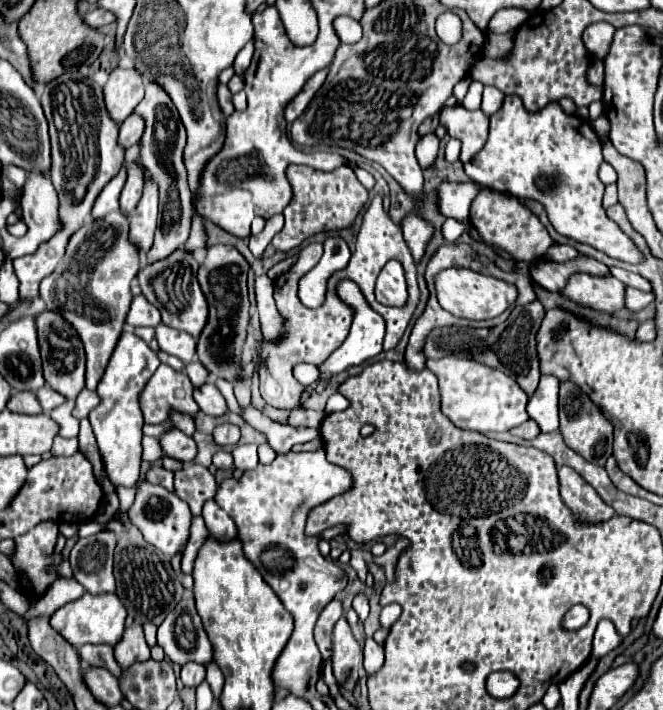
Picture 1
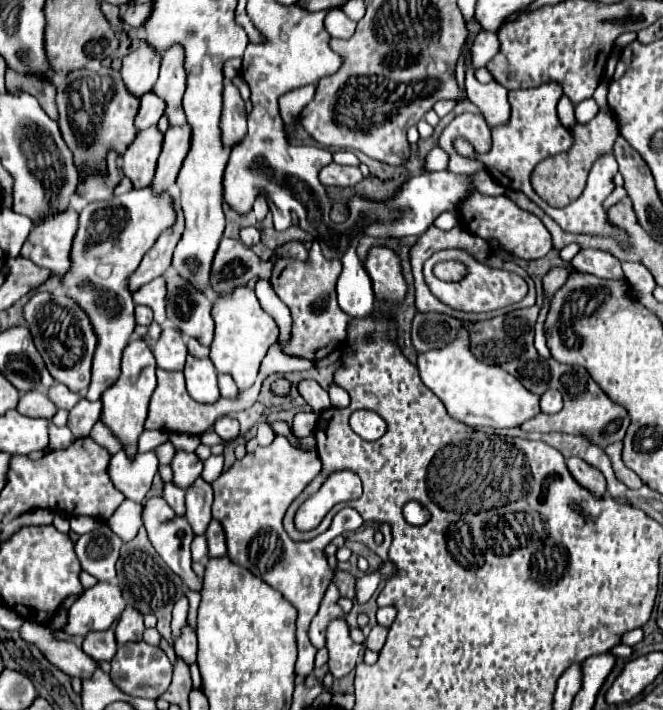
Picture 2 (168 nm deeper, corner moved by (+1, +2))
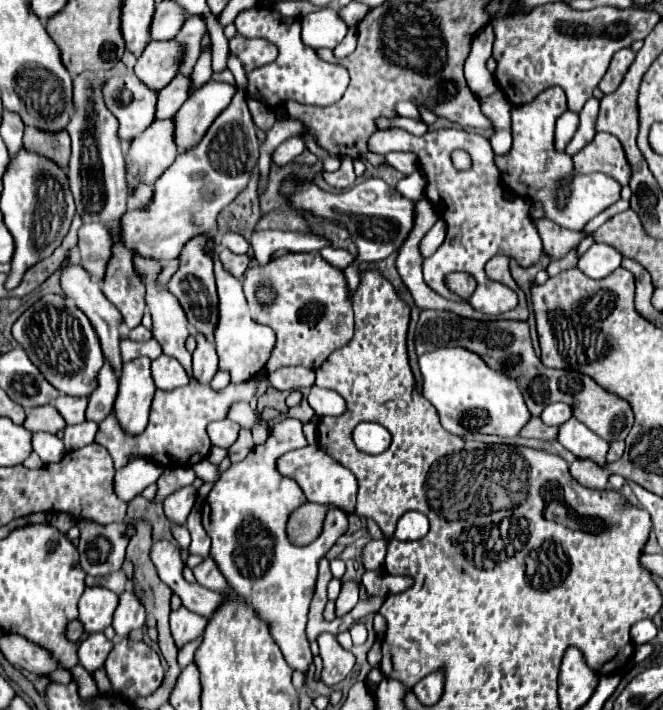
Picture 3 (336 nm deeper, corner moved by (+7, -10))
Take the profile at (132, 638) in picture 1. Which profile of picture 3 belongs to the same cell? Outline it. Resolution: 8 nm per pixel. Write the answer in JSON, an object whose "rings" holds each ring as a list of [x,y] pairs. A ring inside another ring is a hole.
{"rings":[[[132,588],[124,590],[120,594],[120,602],[114,612],[114,622],[112,622],[116,636],[126,638],[130,630],[142,628],[144,620],[146,620],[146,612],[144,612],[144,606],[140,604],[140,598],[136,596],[136,592]]]}

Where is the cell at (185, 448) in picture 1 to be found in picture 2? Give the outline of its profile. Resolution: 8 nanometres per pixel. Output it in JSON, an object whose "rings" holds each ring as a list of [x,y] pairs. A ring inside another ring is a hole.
{"rings":[[[176,450],[170,466],[174,470],[174,484],[184,490],[202,474],[202,460],[196,456],[196,452]]]}

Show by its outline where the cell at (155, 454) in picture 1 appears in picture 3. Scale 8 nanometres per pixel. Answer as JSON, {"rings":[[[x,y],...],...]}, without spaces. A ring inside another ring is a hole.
{"rings":[[[164,468],[162,476],[156,482],[158,492],[152,502],[164,502],[176,490],[180,490],[184,486],[192,486],[194,480],[196,480],[196,476],[194,476],[192,468]]]}

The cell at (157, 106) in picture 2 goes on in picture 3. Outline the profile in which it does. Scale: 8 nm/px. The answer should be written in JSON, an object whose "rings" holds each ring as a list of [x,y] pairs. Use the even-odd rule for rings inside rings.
{"rings":[[[176,76],[166,88],[158,92],[158,106],[156,106],[156,118],[172,118],[184,100],[188,100],[188,92],[192,86],[190,76]]]}

